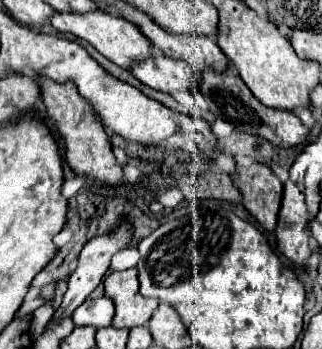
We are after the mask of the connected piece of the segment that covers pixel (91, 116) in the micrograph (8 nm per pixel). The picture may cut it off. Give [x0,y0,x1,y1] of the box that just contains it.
[37,78,125,186]

